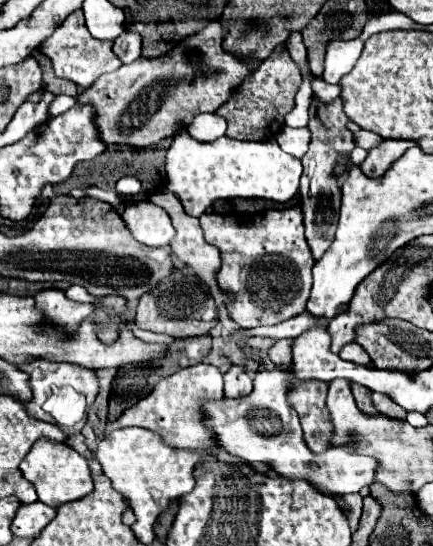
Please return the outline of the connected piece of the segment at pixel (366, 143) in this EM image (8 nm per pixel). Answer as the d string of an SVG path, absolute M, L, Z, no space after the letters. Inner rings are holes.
M363 129L355 133L354 137L355 141L357 141L357 145L367 151L371 150L373 147L376 147L382 139L379 135Z

